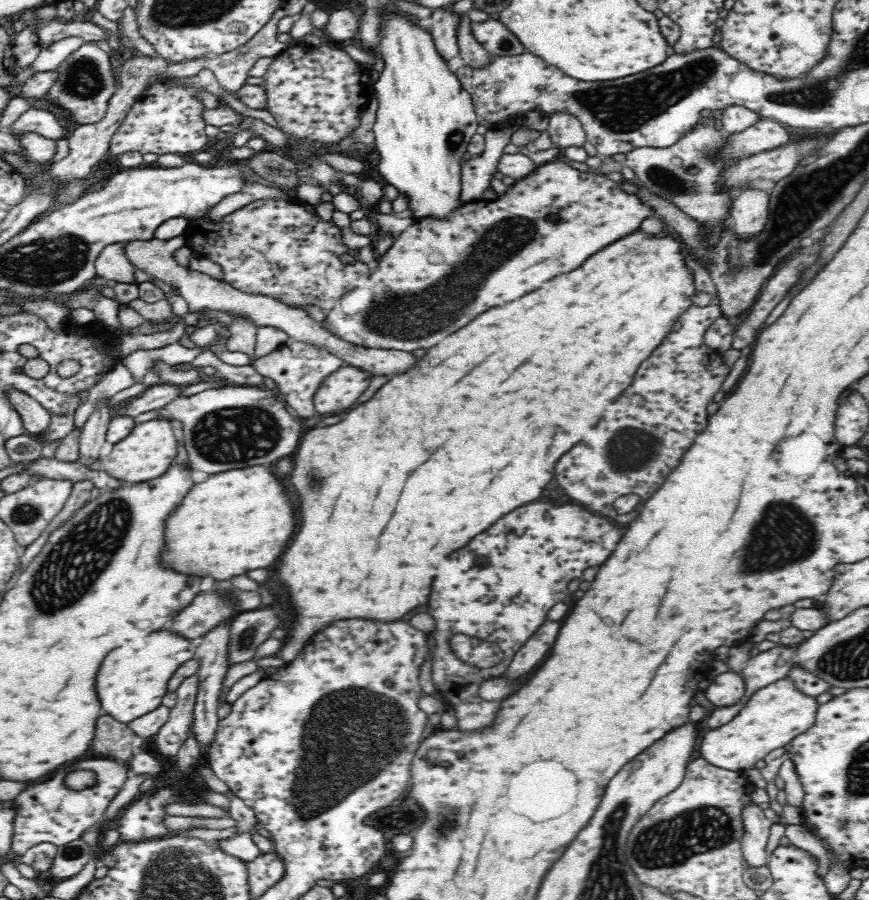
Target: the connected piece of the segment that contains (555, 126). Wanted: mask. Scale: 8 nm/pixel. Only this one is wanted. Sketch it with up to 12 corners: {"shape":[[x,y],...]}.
{"shape":[[568,113],[549,117],[546,132],[553,146],[585,148],[586,132]]}

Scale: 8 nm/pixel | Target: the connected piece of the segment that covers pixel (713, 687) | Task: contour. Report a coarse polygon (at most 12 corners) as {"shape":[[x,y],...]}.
{"shape":[[737,672],[713,676],[704,693],[715,707],[744,698],[745,681]]}

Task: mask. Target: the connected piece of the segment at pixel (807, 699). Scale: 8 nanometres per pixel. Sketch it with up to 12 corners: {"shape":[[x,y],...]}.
{"shape":[[789,677],[704,734],[701,758],[755,768],[812,728],[820,704]]}

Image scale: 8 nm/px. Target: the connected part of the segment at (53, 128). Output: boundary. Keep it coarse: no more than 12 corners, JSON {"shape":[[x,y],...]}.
{"shape":[[32,107],[9,128],[12,133],[36,132],[64,139],[59,113]]}

